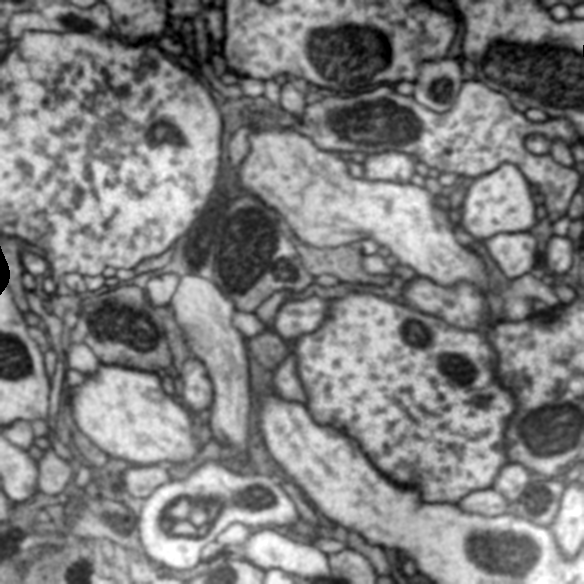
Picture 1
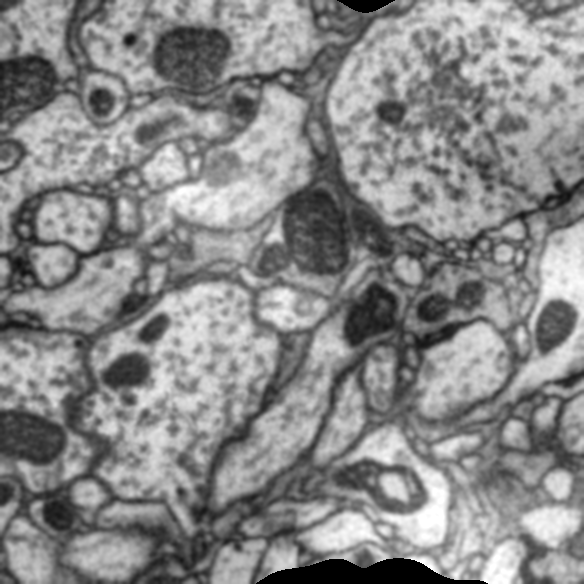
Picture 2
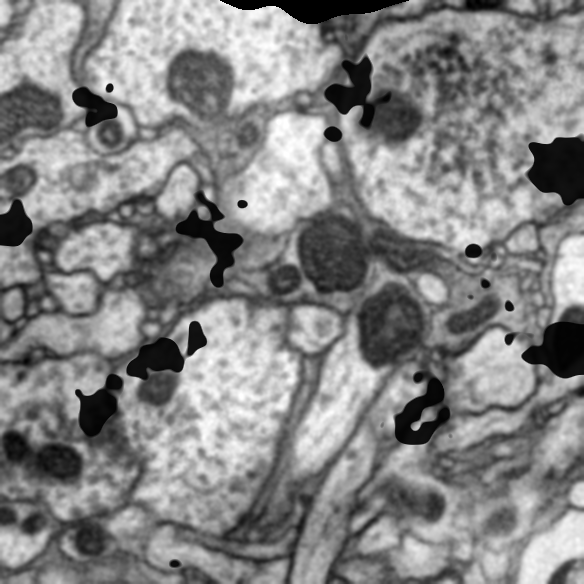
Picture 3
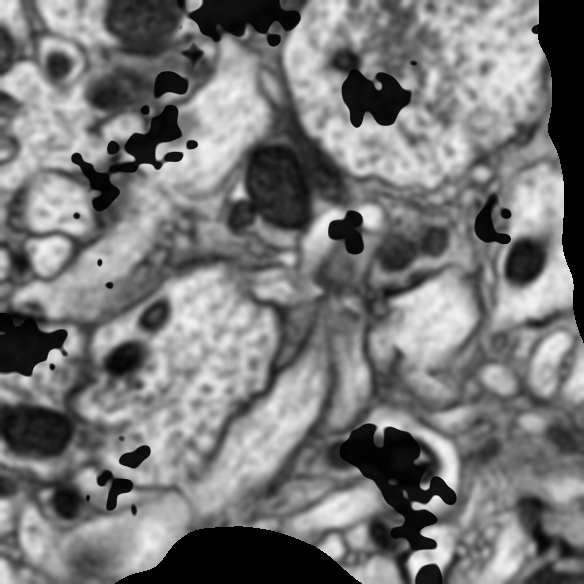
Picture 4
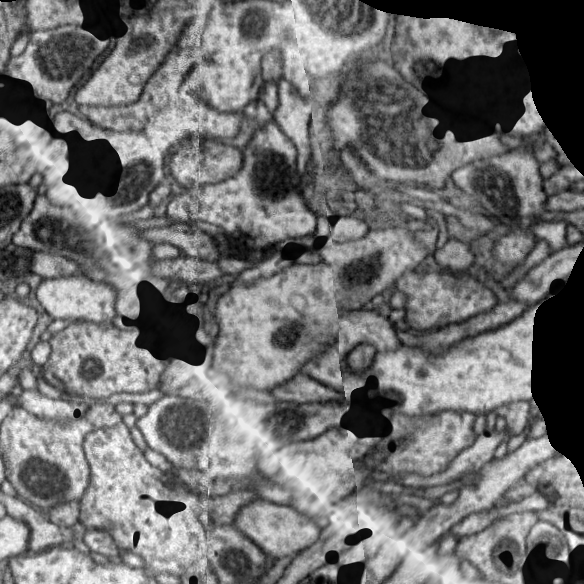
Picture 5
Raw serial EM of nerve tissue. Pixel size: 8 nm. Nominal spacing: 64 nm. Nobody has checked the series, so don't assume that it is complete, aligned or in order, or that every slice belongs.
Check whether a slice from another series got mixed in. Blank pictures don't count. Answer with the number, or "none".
5

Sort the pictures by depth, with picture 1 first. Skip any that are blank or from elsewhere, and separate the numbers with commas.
1, 4, 2, 3

